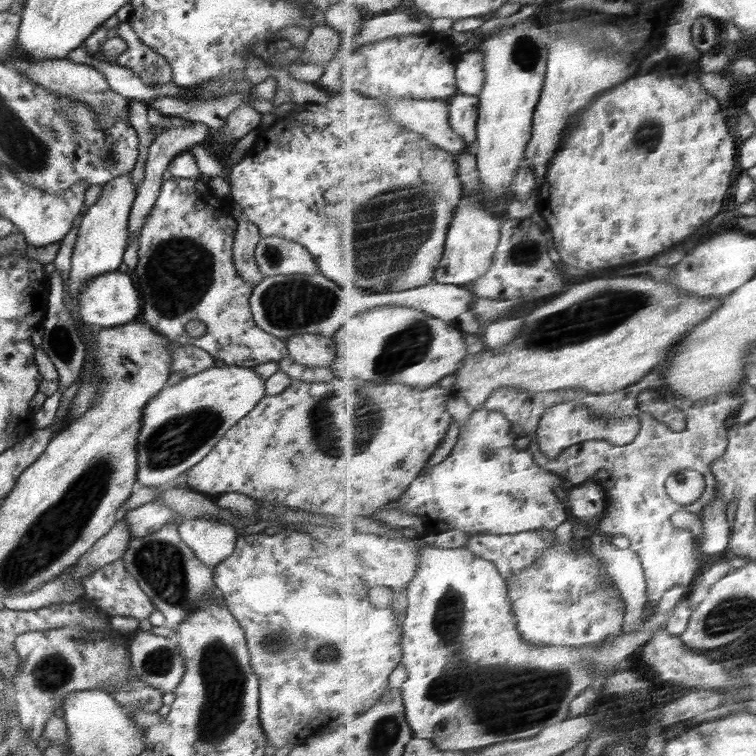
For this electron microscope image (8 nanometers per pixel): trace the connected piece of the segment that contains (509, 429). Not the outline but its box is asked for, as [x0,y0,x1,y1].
[396,408,572,535]

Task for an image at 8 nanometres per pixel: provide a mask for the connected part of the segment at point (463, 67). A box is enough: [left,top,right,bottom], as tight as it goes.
[457,48,486,96]

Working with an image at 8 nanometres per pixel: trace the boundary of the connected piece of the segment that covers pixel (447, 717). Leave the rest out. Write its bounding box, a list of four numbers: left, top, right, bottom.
[351,516,674,751]

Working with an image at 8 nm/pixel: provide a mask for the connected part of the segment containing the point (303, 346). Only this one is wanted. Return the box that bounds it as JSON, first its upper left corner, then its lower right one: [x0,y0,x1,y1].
[284,334,336,367]

